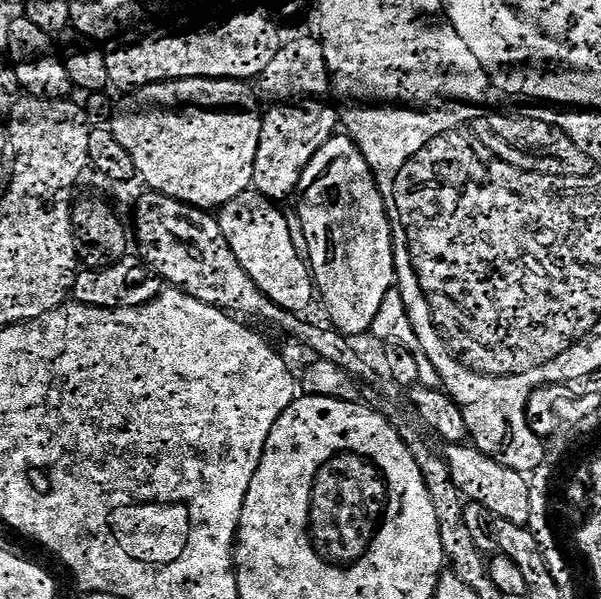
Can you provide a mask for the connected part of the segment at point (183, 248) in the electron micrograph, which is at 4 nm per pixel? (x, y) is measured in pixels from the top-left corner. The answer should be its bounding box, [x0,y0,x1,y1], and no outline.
[134,191,375,382]

